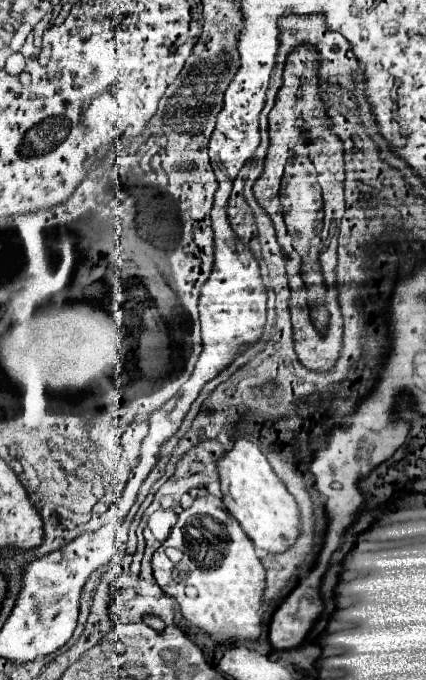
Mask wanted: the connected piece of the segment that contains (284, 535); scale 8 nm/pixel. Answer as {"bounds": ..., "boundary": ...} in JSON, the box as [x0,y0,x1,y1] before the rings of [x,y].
{"bounds":[217,438,301,554],"boundary":[[[251,438],[235,440],[233,450],[223,454],[217,466],[219,466],[223,504],[227,506],[231,516],[241,524],[245,534],[253,540],[253,544],[269,554],[287,552],[299,538],[301,512],[291,492],[285,488],[285,484],[269,466],[259,444]]]}

